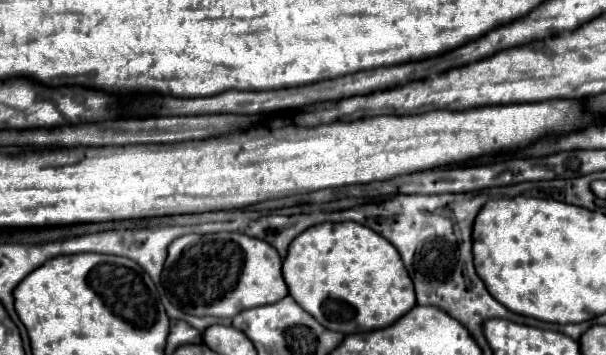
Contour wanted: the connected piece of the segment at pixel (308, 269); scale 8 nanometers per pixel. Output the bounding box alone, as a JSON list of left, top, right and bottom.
[283,222,415,334]

